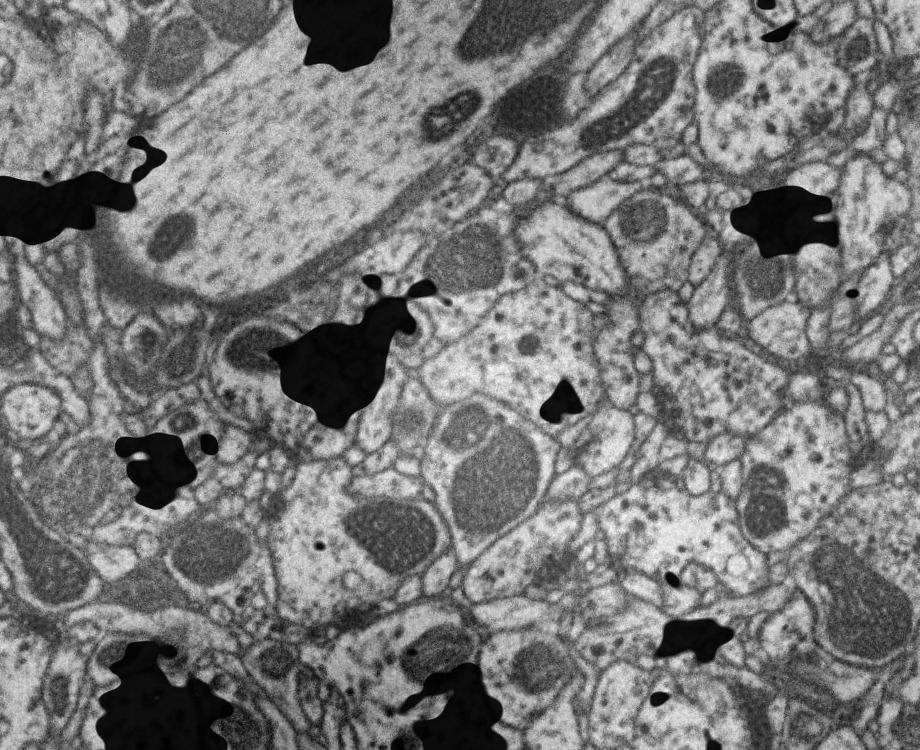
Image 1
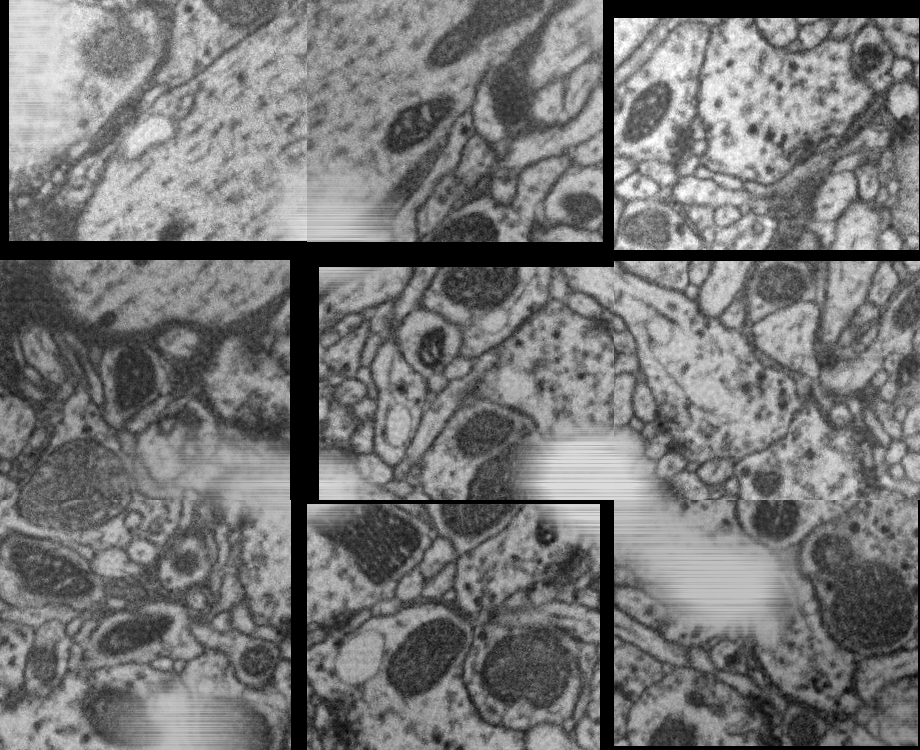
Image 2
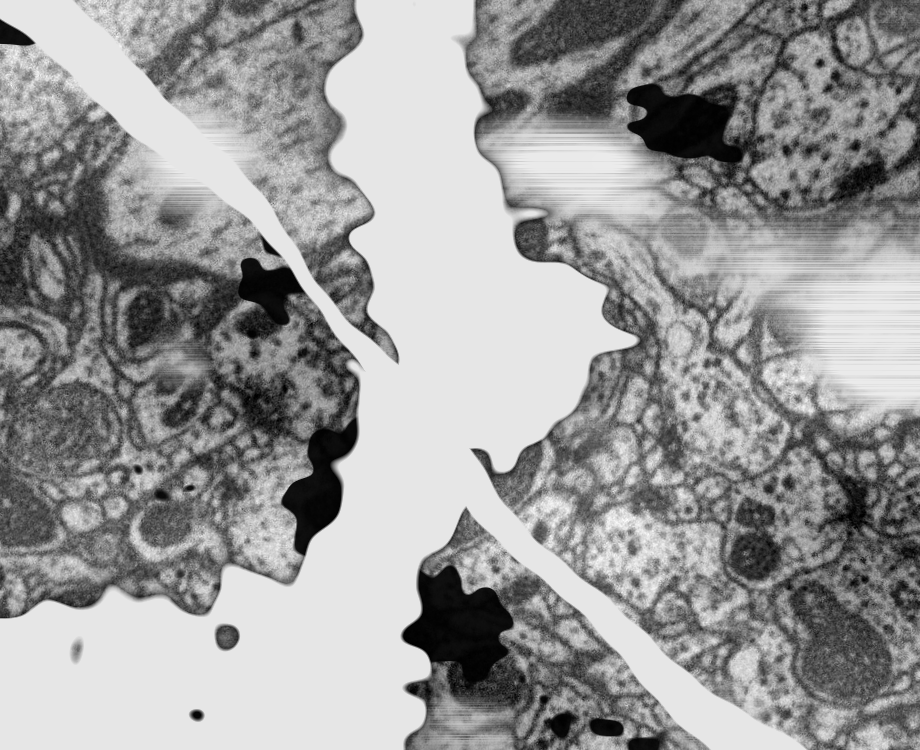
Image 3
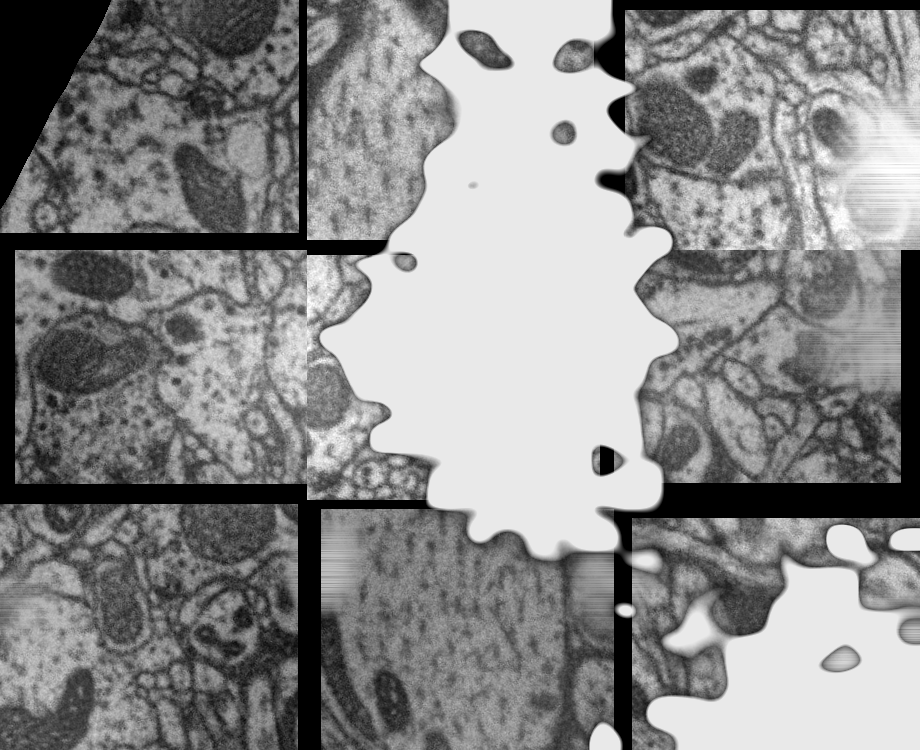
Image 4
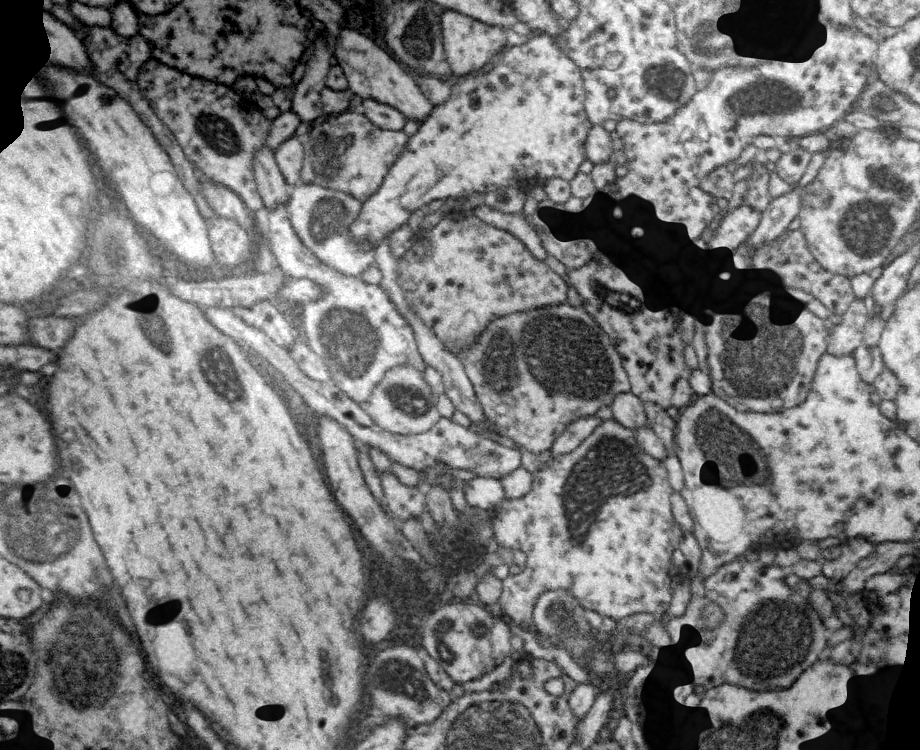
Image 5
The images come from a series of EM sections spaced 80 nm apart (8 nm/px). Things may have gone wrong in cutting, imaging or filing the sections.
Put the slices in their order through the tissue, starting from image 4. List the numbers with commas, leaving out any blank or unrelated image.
4, 5, 2, 3, 1

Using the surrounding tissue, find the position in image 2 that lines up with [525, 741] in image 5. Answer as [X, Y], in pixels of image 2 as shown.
[96, 507]

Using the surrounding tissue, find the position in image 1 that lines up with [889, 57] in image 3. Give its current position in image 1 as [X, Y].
[814, 12]

